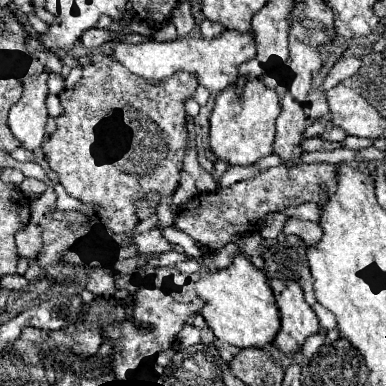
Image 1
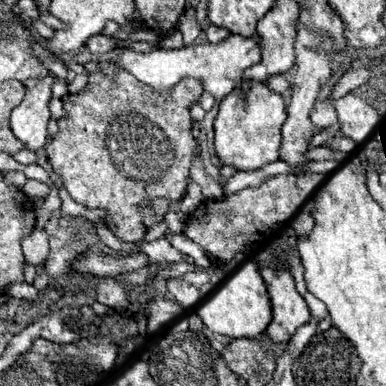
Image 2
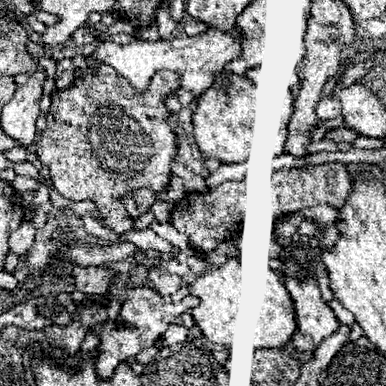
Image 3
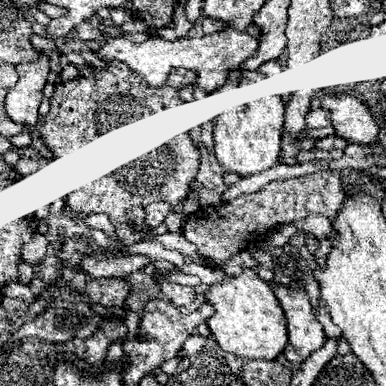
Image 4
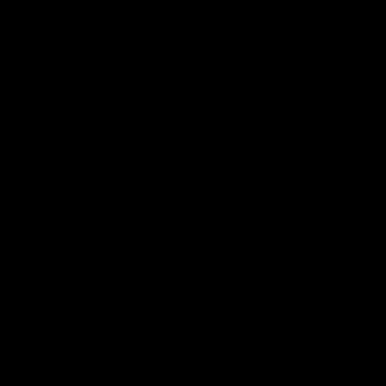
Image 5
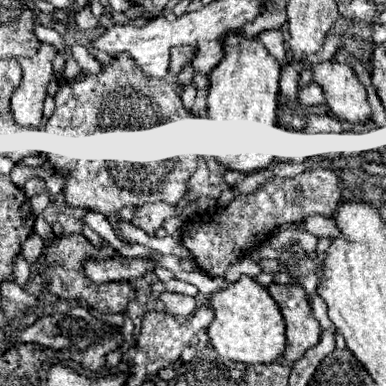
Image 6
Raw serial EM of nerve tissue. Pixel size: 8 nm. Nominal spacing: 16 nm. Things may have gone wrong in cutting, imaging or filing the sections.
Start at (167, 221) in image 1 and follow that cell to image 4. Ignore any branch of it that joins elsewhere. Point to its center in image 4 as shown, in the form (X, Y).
(176, 222)

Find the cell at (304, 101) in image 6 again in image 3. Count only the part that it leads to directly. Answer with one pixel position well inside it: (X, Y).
(329, 108)

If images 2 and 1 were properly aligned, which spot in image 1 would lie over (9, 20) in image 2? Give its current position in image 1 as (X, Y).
(5, 16)

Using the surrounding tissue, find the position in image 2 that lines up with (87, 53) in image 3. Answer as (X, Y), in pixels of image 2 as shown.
(103, 60)

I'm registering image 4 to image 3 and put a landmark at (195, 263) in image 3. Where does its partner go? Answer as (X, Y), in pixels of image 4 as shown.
(207, 273)

